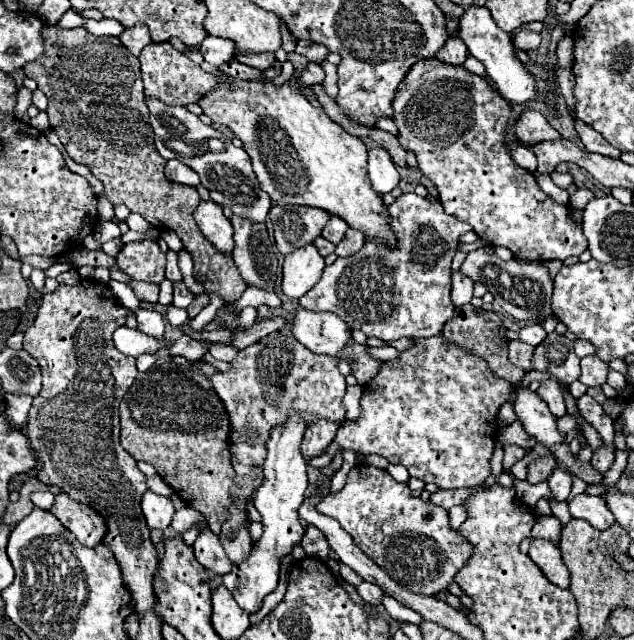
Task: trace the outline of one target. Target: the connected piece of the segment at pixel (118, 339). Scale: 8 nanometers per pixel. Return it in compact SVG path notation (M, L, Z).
M128 326L116 328L116 332L114 332L114 344L116 344L116 348L122 354L134 356L134 358L138 358L140 354L146 354L146 352L154 354L162 346L162 342L158 342L156 338L146 336L144 332L140 332L136 328L128 328Z

